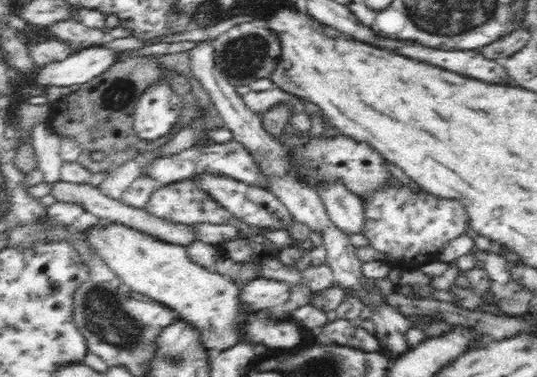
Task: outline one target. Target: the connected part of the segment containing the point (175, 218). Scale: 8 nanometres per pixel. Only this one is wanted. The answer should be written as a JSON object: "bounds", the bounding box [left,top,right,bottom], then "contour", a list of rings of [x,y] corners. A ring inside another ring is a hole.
{"bounds":[144,177,232,225],"contour":[[[193,177],[164,184],[164,186],[155,189],[144,209],[156,217],[186,225],[197,223],[226,224],[228,219],[232,217],[232,214],[221,207],[210,194],[206,193],[206,190],[198,186],[198,182]]]}

